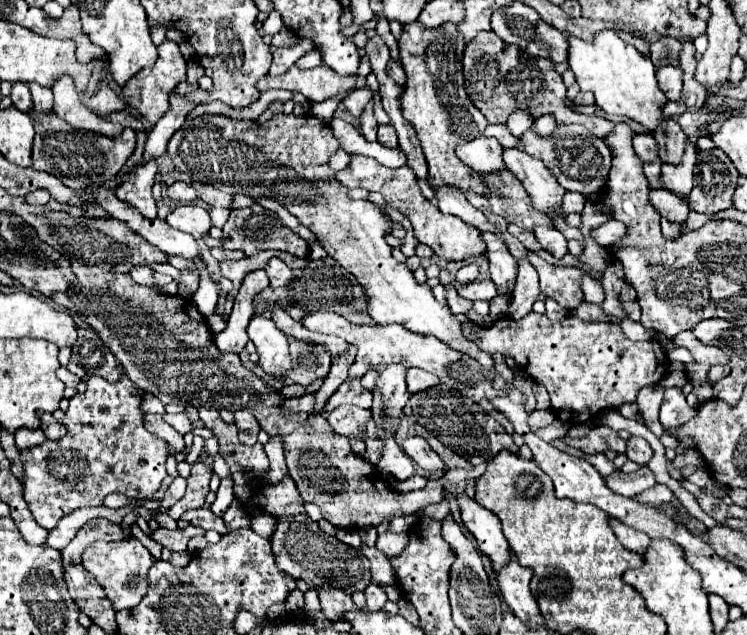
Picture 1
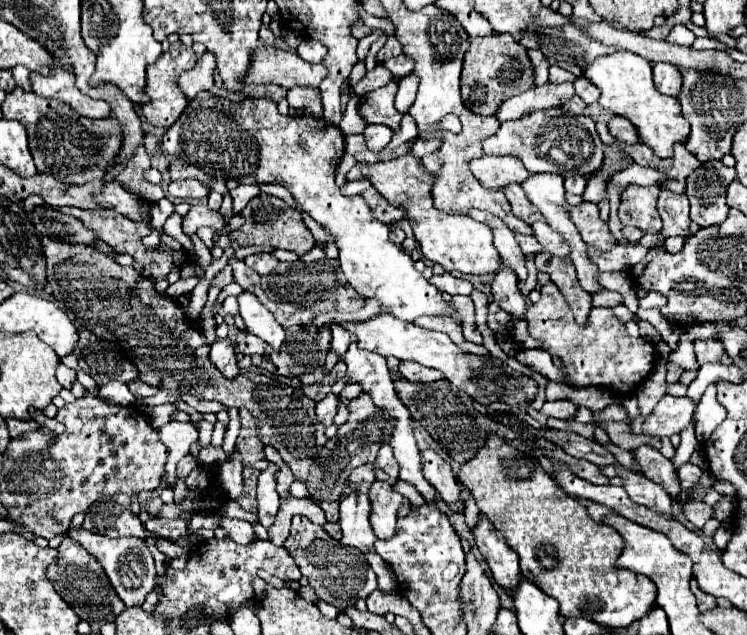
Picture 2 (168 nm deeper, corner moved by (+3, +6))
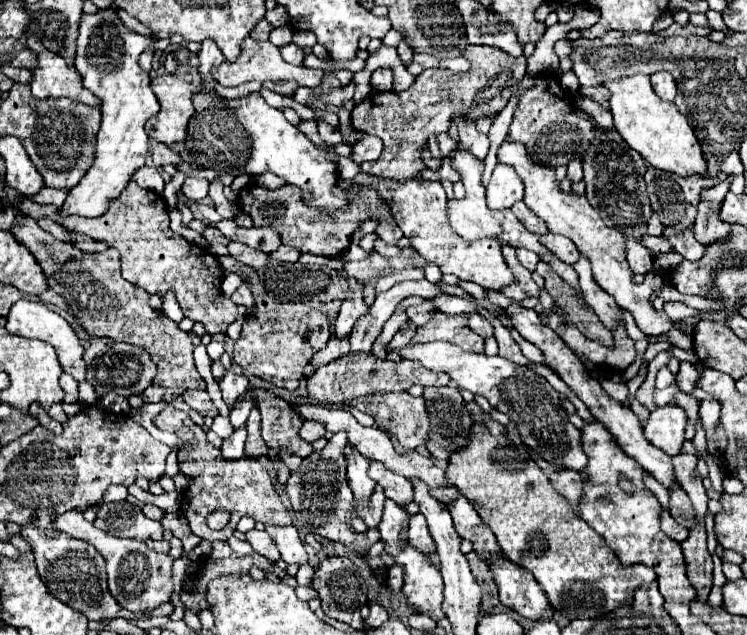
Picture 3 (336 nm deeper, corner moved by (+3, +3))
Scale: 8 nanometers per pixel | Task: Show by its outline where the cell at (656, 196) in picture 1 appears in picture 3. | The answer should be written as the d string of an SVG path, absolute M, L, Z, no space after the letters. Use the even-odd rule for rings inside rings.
M665 227L663 237L673 245L677 253L681 253L689 261L697 261L703 255L703 245L697 243L693 229L679 229L679 227Z

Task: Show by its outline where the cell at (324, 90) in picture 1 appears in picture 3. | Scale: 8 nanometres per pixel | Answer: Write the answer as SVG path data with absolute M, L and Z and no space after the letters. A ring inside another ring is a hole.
M249 37L241 45L239 59L233 63L221 63L221 67L217 67L217 71L213 71L213 75L217 75L217 81L225 87L237 87L245 81L259 81L259 83L263 83L263 81L297 81L299 85L319 87L325 73L321 69L307 69L301 65L289 65L287 61L283 61L279 49L271 41L255 41Z

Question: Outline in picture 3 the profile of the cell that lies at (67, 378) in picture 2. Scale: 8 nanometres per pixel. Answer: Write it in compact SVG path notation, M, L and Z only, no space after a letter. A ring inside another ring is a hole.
M63 373L61 375L61 379L59 379L59 385L63 387L63 391L65 391L65 403L75 403L77 401L77 381L71 377L71 375L67 375L67 373Z

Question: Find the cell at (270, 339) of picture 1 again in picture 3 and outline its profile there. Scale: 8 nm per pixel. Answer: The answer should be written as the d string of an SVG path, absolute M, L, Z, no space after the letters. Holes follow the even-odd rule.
M243 283L233 295L231 295L231 301L233 303L237 303L237 305L243 305L243 307L247 307L249 311L255 307L255 299L253 299L253 295L251 295L251 291L249 291L249 287Z

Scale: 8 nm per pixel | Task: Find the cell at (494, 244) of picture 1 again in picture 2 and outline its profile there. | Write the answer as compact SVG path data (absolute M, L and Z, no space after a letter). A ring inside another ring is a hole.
M501 268L501 270L495 274L495 280L493 280L493 284L491 284L491 294L493 294L493 300L495 300L505 312L509 312L509 314L515 316L515 318L525 320L527 306L525 306L523 294L519 292L515 272L511 272L511 270L507 270L507 268Z

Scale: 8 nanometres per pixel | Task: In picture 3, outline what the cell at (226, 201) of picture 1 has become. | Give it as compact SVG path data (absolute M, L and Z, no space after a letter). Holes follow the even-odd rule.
M157 143L157 145L153 147L151 157L153 157L155 167L163 167L163 165L167 165L167 163L171 163L171 165L179 165L179 163L181 163L181 157L179 157L173 149L169 149L167 145L163 145L163 143Z

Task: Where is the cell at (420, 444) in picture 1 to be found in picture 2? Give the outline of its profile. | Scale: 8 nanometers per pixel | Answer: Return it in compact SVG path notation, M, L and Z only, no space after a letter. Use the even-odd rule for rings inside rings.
M423 450L423 474L425 474L425 480L437 490L437 494L443 498L443 502L453 512L463 510L463 502L461 502L461 490L463 488L455 480L449 462L445 462L433 450Z

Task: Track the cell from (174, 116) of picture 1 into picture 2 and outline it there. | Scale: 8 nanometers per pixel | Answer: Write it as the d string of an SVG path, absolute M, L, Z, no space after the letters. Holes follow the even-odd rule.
M205 50L205 54L197 60L195 68L181 74L179 88L185 92L189 100L193 100L197 92L213 88L213 70L215 70L215 56L213 52Z

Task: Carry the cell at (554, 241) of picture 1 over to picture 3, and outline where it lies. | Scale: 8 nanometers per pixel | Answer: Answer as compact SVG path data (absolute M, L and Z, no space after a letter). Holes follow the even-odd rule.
M547 233L547 235L539 235L539 241L551 251L555 253L559 259L563 259L565 263L573 265L579 259L579 251L575 247L573 241L569 241L563 235L555 235L555 233Z

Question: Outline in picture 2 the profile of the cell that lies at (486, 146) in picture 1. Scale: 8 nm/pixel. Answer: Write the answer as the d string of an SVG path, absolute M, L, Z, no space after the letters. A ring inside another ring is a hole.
M487 156L471 160L471 172L489 190L503 190L509 184L523 184L529 172L513 156Z

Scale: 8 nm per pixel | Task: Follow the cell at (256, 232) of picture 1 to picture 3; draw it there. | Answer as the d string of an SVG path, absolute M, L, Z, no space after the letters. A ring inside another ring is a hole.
M247 185L237 197L241 211L253 219L255 227L269 227L269 229L277 231L283 245L295 247L305 253L327 255L327 257L339 255L341 251L345 251L349 247L347 239L351 239L353 231L363 223L363 219L369 219L369 217L375 217L377 221L387 219L389 209L381 201L377 191L371 187L365 187L357 195L351 195L349 201L351 201L349 211L335 211L331 215L325 215L321 211L311 211L311 207L305 207L305 203L301 203L301 191L297 191L297 187L283 185L277 191L269 191L269 189L257 187L257 185Z

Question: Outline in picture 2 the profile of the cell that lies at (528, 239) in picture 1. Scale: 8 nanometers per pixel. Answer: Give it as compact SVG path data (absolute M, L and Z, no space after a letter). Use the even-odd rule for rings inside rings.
M515 234L515 238L517 238L517 242L519 242L519 246L521 246L521 250L523 250L523 254L525 254L525 258L531 258L531 256L537 256L543 248L541 248L541 244L537 242L537 238L535 236L525 236L525 234Z

